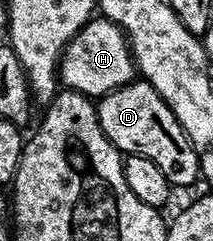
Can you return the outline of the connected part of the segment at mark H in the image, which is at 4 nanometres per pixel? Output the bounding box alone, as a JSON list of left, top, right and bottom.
[58,18,137,98]

